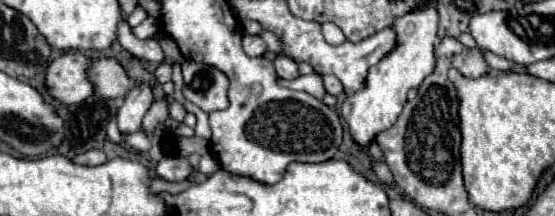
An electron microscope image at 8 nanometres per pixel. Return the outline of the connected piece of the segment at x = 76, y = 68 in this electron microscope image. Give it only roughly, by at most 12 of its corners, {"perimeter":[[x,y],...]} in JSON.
{"perimeter":[[64,53],[46,69],[48,93],[70,105],[94,93],[94,59]]}

